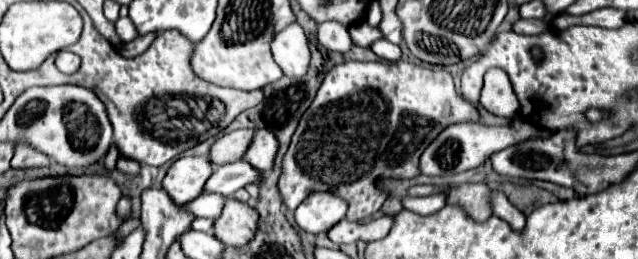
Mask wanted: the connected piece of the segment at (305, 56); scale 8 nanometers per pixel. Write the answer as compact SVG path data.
M293 22L285 30L277 32L271 40L271 54L273 60L281 66L285 76L291 78L305 76L311 52L303 28L297 22Z

